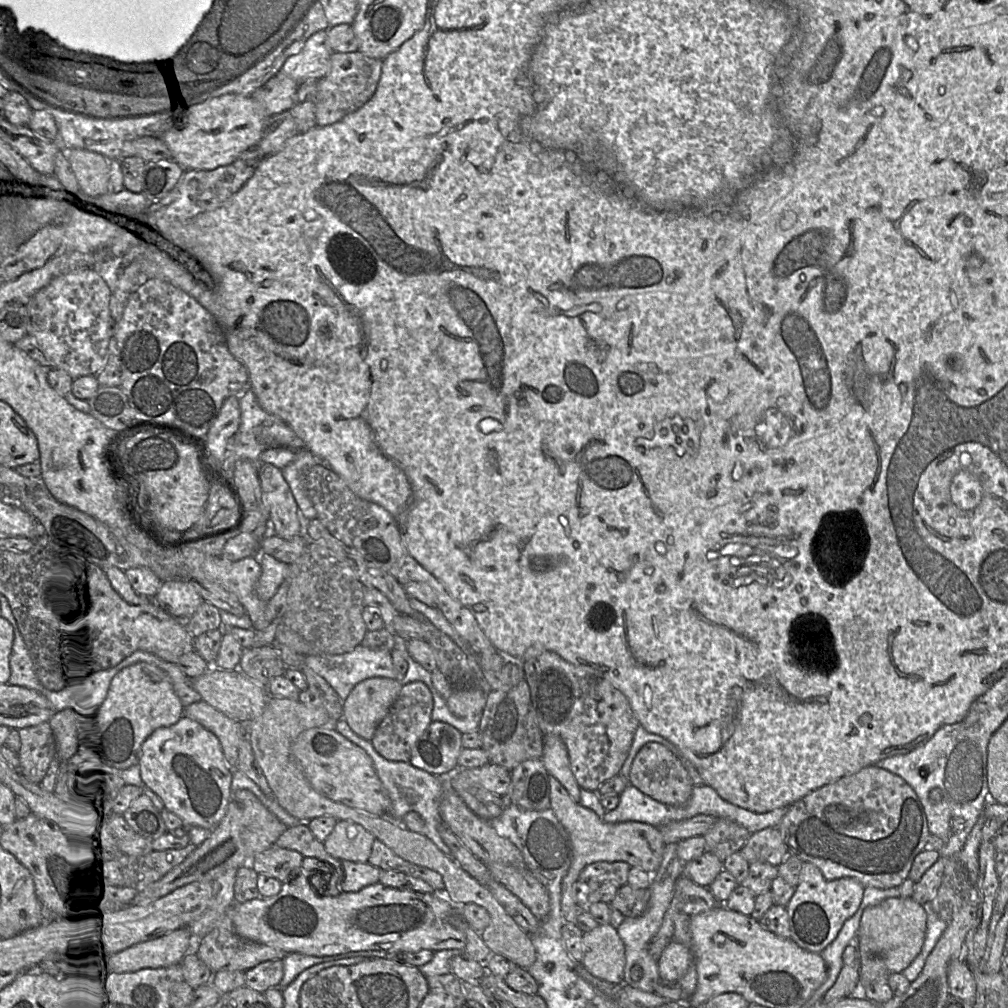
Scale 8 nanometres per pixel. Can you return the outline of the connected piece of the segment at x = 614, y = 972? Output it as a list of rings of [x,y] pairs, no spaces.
[[[610,924],[598,925],[582,936],[583,959],[581,966],[599,980],[623,984],[625,965],[624,945]]]

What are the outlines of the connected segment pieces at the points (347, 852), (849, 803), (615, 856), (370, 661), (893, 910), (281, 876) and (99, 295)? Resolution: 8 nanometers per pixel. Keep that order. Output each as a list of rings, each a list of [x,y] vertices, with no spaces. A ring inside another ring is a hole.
[[[337,821],[331,834],[323,842],[325,850],[340,861],[368,862],[375,837],[362,826],[351,821]],[[348,829],[356,829],[354,839],[347,837]]]
[[[867,766],[818,788],[793,805],[777,826],[788,856],[816,866],[828,881],[851,878],[864,887],[899,887],[907,878],[915,857],[929,844],[930,832],[922,803],[912,787],[900,776],[877,766]]]
[[[549,774],[550,808],[558,821],[569,834],[572,843],[571,865],[562,880],[561,888],[561,915],[563,923],[576,924],[580,908],[573,895],[573,885],[579,879],[579,874],[589,864],[606,862],[627,862],[630,867],[640,868],[653,874],[659,868],[664,852],[665,842],[659,829],[651,824],[626,821],[607,823],[594,811],[575,802],[562,784]]]
[[[361,644],[353,651],[342,655],[306,655],[305,664],[333,687],[342,702],[347,699],[357,684],[368,678],[383,677],[399,680],[399,675],[394,668],[390,651],[373,650]]]
[[[888,898],[867,907],[861,917],[857,937],[885,963],[890,973],[902,973],[918,956],[924,944],[927,914],[912,898]]]
[[[275,844],[256,854],[251,860],[251,867],[258,873],[273,877],[282,884],[288,883],[292,870],[301,868],[303,855],[294,850],[279,848]]]
[[[80,269],[54,278],[26,304],[27,335],[33,337],[49,368],[65,371],[72,379],[96,376],[112,353],[113,329],[109,301],[111,290],[92,269]]]

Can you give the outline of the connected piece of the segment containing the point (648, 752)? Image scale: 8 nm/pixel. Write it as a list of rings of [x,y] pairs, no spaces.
[[[657,742],[644,744],[635,755],[629,773],[629,784],[658,802],[682,806],[692,794],[693,782],[681,761],[666,746]]]

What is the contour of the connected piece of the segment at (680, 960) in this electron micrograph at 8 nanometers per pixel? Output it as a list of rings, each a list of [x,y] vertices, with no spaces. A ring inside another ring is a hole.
[[[671,941],[657,961],[660,979],[678,983],[692,963],[692,950],[678,942]]]

